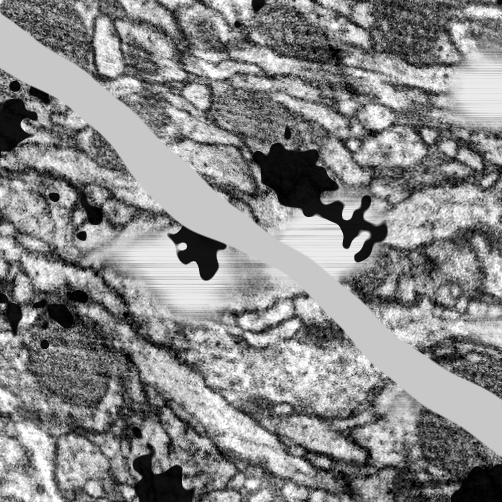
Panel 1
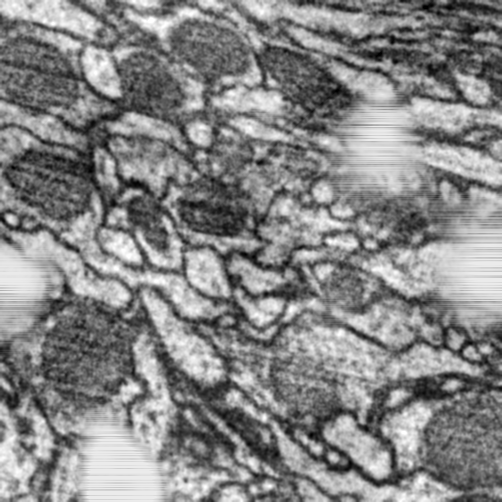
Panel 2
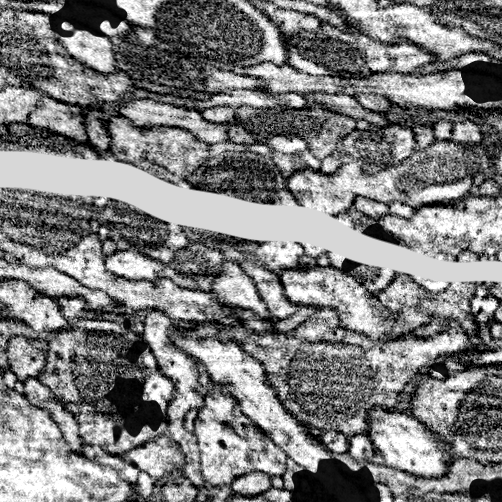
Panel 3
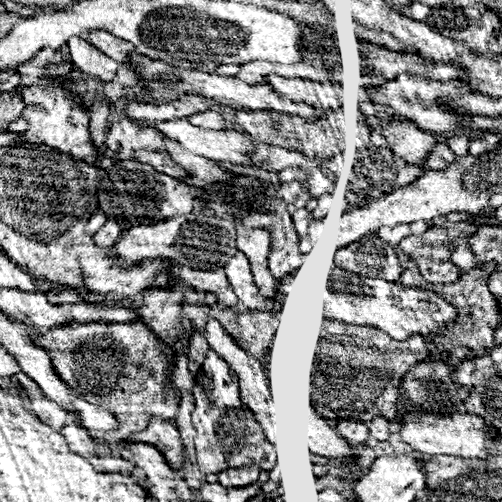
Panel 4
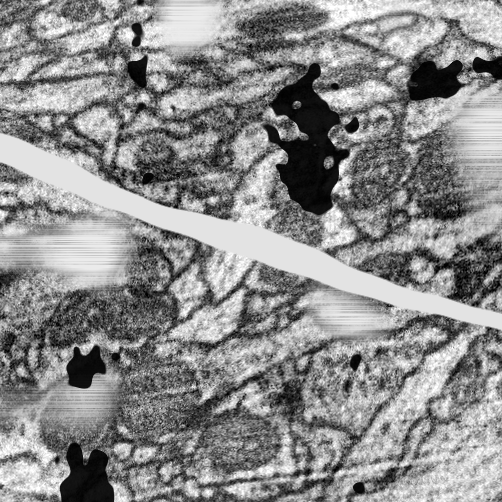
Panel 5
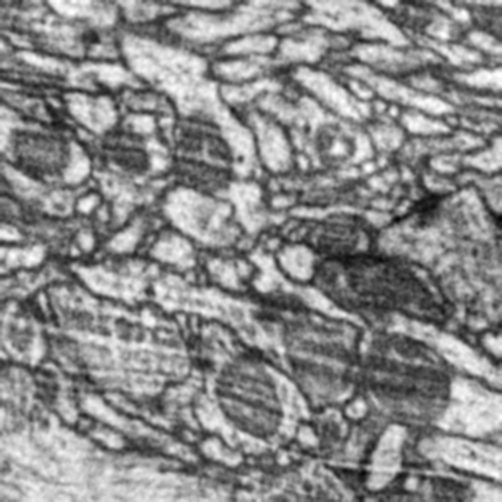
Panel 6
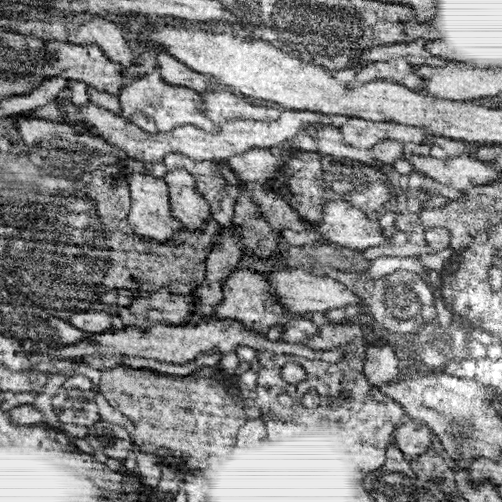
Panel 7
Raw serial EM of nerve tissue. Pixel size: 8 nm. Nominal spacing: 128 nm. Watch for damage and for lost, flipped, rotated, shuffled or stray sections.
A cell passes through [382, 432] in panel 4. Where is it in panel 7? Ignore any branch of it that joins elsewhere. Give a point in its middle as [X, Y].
[414, 438]

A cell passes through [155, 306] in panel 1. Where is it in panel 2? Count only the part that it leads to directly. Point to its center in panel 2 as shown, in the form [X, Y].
[193, 354]

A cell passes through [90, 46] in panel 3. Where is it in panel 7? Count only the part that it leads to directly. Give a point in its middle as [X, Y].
[110, 37]

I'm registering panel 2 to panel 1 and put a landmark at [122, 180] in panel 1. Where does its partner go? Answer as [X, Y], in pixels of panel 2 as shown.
[136, 193]

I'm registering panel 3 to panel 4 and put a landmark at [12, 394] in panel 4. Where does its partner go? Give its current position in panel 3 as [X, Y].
[24, 402]

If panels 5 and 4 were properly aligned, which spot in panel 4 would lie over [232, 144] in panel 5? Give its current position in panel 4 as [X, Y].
[270, 153]

